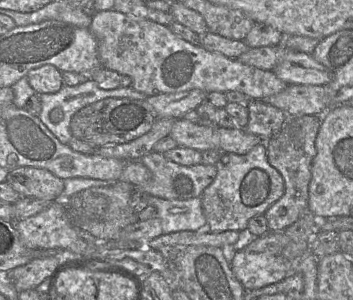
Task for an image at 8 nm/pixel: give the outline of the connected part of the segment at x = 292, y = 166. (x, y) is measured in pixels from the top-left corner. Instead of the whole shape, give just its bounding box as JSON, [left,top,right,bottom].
[264,115,321,231]

